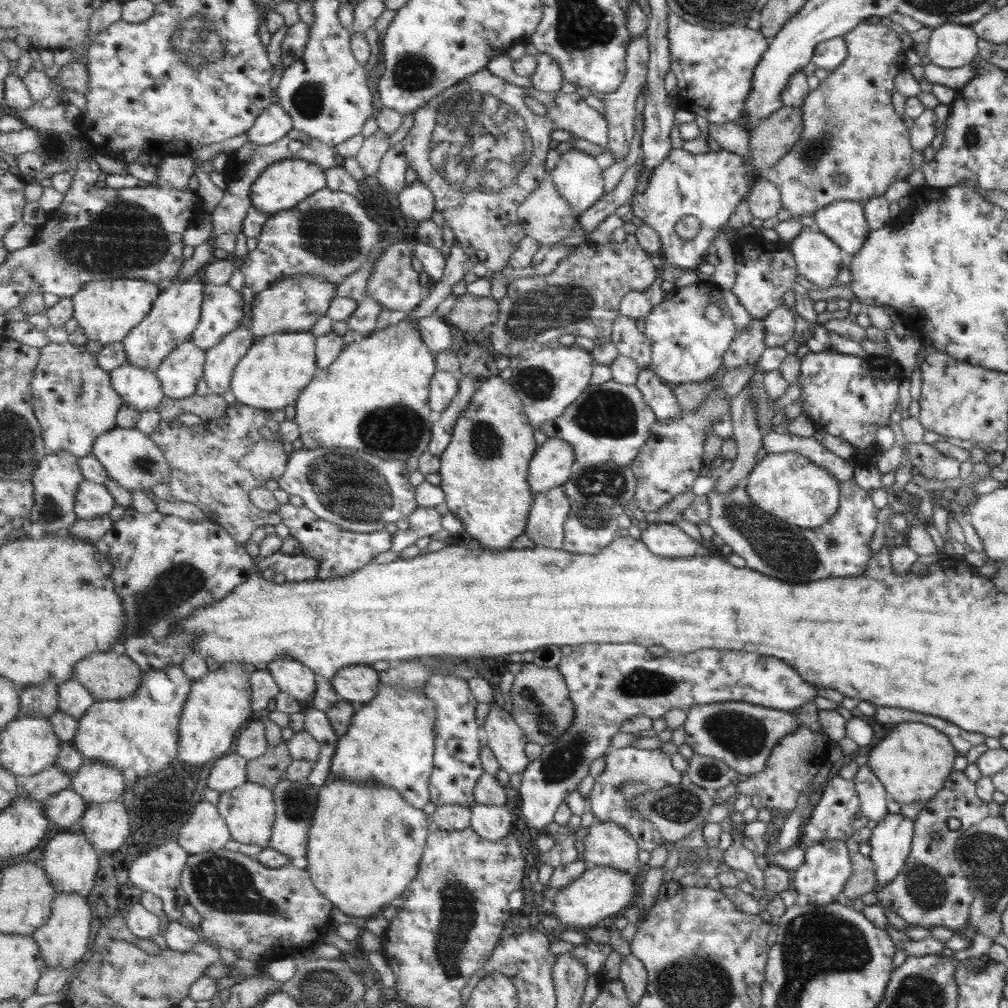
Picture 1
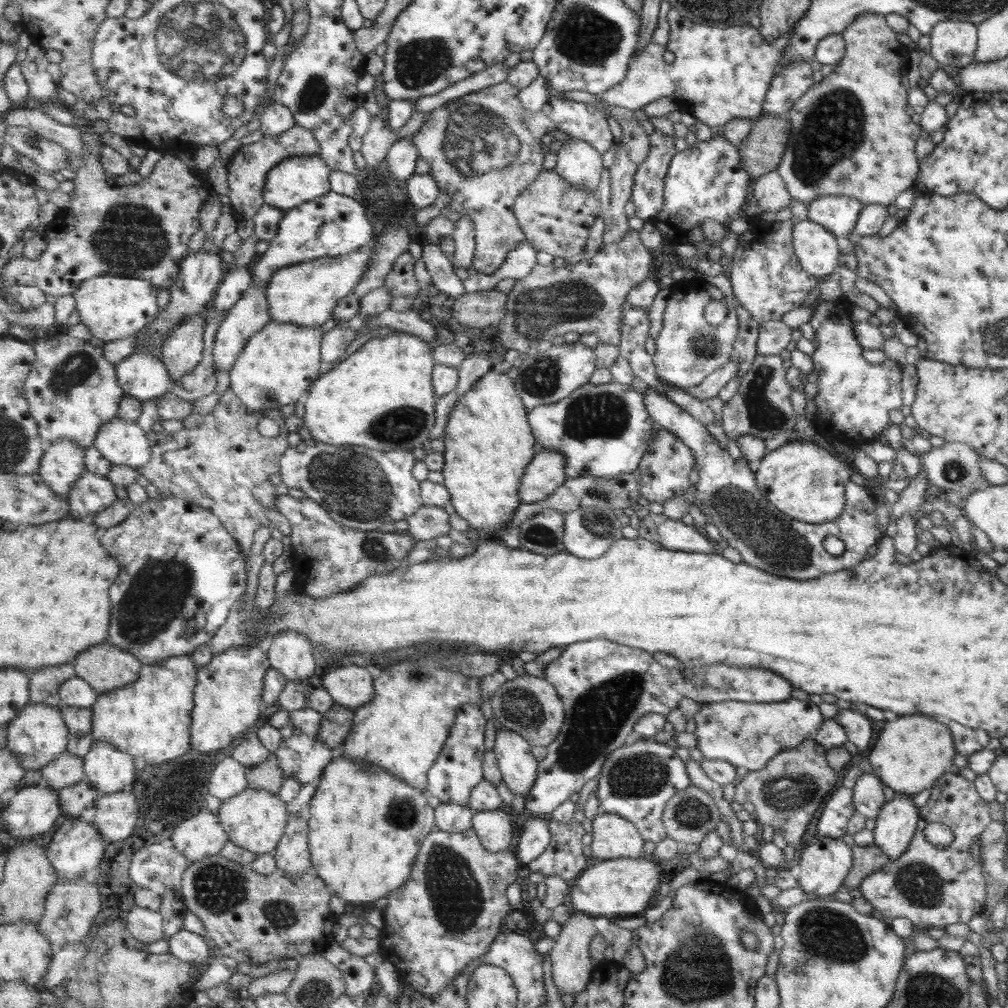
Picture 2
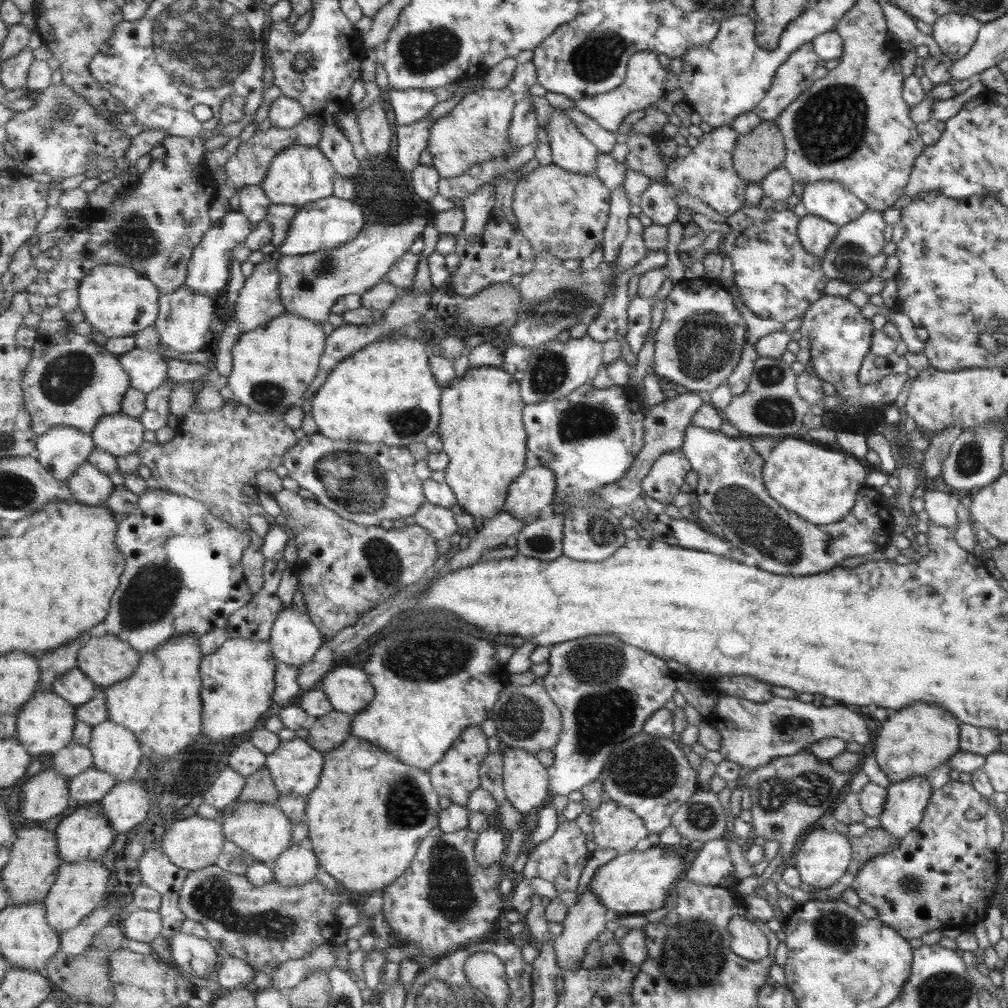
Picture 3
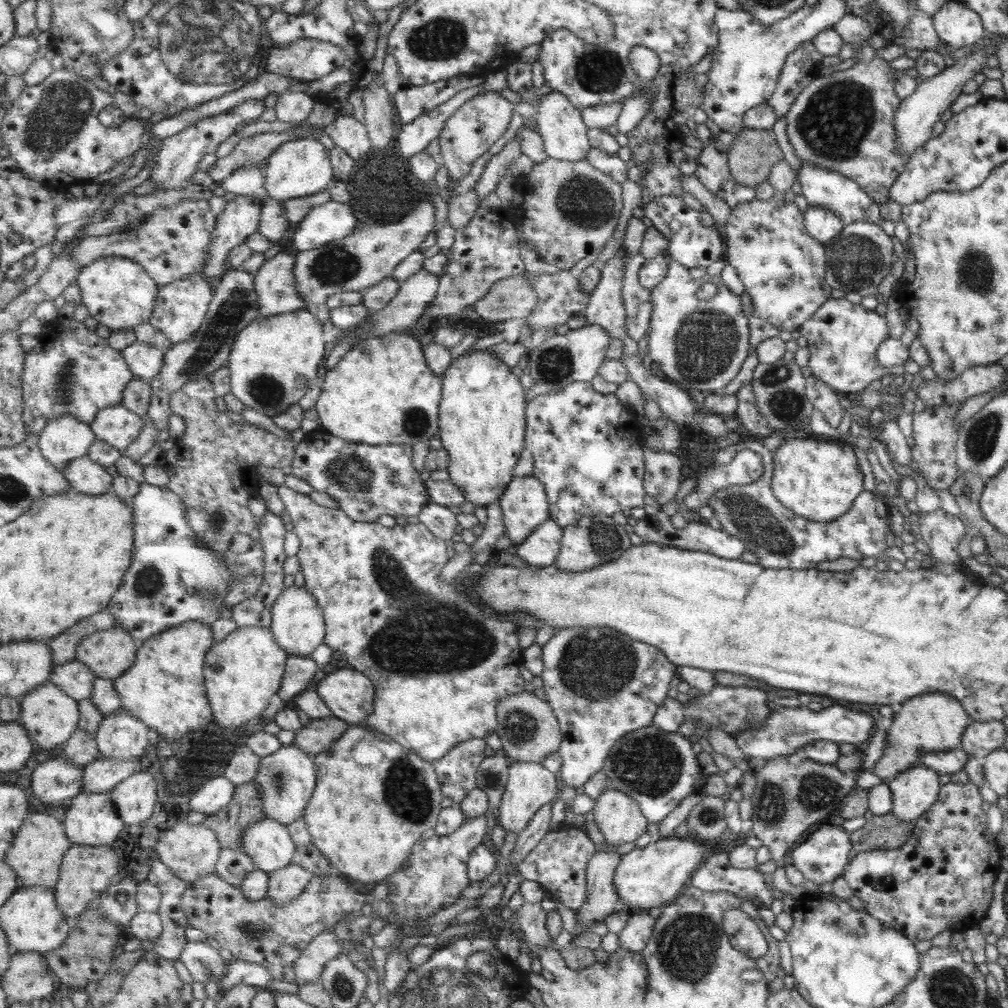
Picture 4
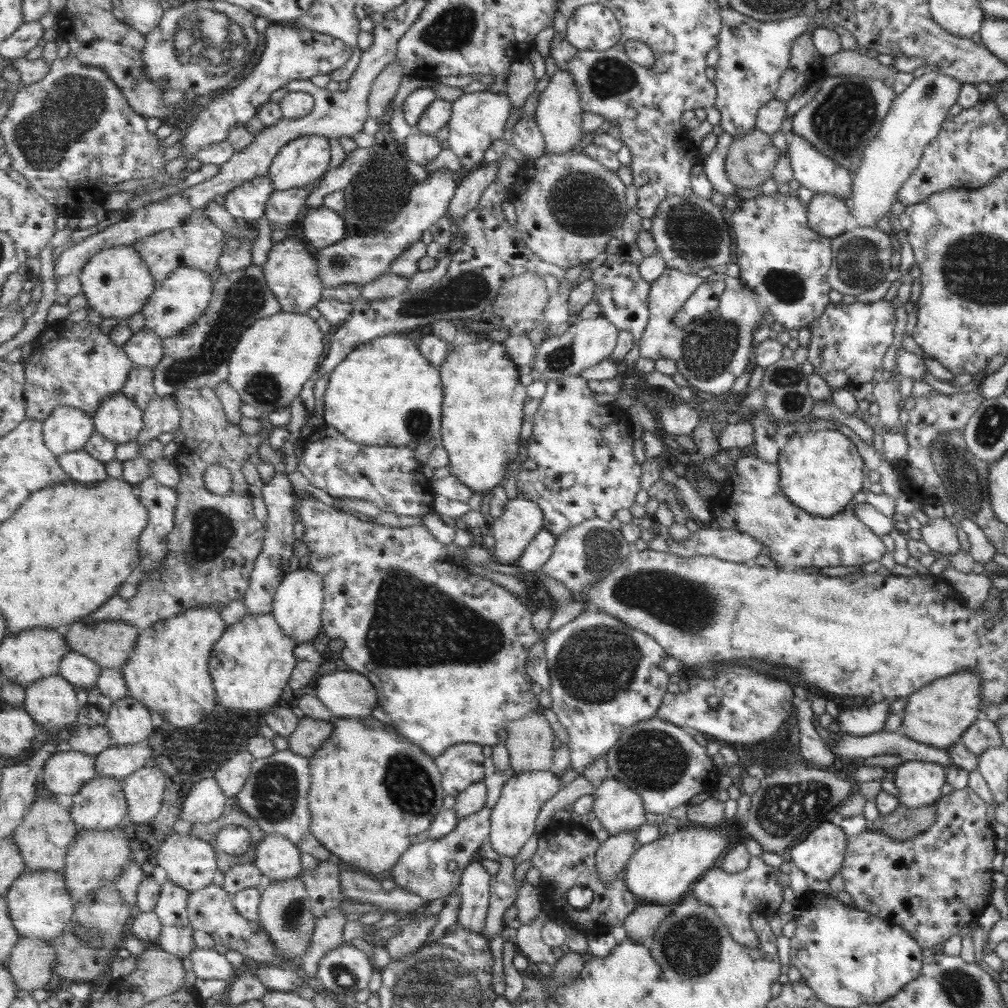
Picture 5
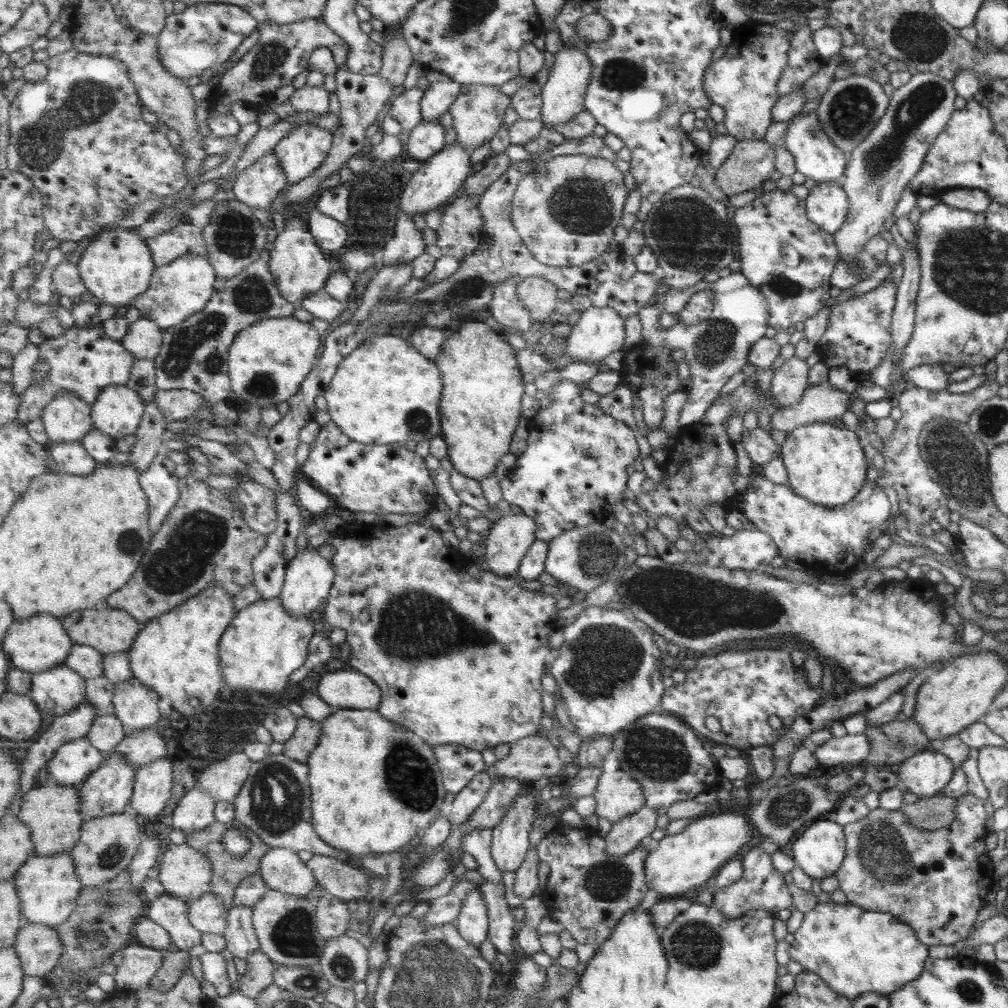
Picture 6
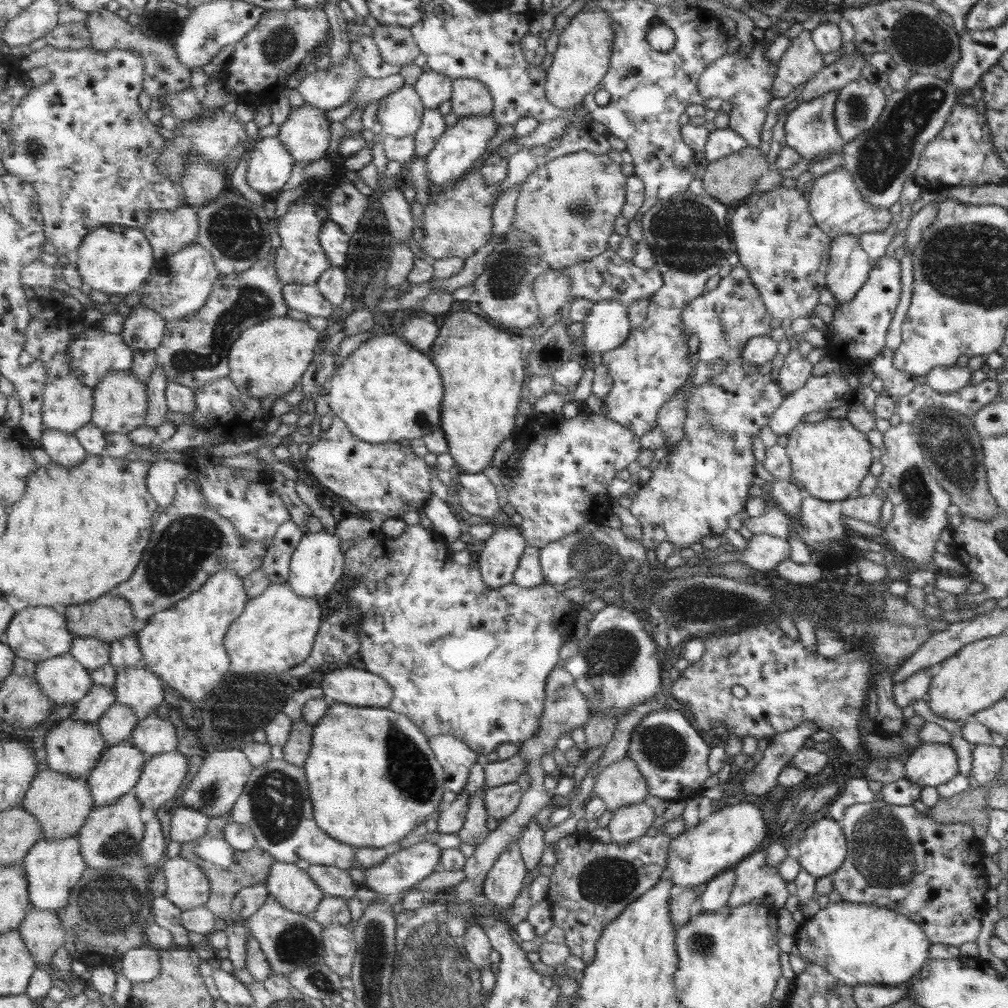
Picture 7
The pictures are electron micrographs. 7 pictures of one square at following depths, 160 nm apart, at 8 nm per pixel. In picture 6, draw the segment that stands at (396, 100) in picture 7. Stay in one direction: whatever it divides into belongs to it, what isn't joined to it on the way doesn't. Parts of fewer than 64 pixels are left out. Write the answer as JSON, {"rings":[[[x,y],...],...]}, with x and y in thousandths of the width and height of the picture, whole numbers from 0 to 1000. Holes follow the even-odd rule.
{"rings":[[[413,85],[396,89],[383,111],[397,122],[398,127],[410,129],[421,118],[418,105],[420,94],[421,89]]]}

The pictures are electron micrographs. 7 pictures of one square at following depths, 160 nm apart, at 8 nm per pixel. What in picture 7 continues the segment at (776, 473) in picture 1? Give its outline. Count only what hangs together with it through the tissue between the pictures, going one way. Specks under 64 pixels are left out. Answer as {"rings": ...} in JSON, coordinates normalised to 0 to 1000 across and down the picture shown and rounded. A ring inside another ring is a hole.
{"rings":[[[819,414],[807,420],[794,418],[779,432],[781,439],[778,445],[785,461],[786,473],[797,481],[803,492],[813,496],[834,497],[850,489],[854,475],[862,468],[862,461],[866,457],[862,449],[865,442],[858,431],[850,428],[839,415]]]}

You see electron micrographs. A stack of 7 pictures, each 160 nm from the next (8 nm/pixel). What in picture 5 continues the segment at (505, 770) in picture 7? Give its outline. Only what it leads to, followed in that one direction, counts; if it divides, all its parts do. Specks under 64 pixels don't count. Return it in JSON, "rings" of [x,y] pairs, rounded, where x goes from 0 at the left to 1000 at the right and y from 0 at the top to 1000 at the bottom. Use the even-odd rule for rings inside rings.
{"rings":[[[533,703],[519,713],[505,715],[503,726],[505,731],[501,738],[511,767],[549,763],[555,733],[537,704]]]}

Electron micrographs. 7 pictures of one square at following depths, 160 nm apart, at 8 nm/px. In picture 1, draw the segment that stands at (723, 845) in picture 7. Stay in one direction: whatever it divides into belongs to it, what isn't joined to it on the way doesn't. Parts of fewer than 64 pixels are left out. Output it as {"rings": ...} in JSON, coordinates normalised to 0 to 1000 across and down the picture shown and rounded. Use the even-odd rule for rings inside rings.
{"rings":[[[589,858],[570,875],[547,889],[551,895],[550,910],[563,917],[582,921],[600,917],[600,911],[610,911],[618,901],[624,901],[632,891],[632,879],[627,866],[606,859]]]}

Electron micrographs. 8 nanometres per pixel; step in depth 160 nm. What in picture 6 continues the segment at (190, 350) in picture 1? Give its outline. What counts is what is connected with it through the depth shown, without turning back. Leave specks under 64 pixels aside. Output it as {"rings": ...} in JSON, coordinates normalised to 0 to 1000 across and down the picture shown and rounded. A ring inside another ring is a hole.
{"rings":[[[182,254],[167,264],[155,266],[151,281],[144,292],[132,299],[140,315],[153,317],[162,327],[176,323],[188,314],[201,310],[214,290],[216,277],[213,266],[201,254]]]}

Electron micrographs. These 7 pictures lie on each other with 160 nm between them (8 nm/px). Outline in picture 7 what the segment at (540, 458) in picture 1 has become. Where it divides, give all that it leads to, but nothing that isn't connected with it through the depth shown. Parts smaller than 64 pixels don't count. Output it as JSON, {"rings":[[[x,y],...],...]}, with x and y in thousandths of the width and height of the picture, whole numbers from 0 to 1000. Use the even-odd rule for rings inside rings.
{"rings":[[[515,522],[493,523],[488,534],[480,538],[480,544],[471,556],[480,578],[489,584],[509,578],[524,542],[524,535]]]}

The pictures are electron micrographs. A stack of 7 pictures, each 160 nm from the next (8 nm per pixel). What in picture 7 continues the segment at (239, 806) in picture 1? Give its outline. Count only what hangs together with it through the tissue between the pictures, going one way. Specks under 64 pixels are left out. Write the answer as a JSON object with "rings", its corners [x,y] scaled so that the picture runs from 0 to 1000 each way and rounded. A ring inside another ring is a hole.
{"rings":[[[273,855],[267,864],[264,879],[274,894],[297,907],[312,908],[322,886],[306,867],[293,856]]]}

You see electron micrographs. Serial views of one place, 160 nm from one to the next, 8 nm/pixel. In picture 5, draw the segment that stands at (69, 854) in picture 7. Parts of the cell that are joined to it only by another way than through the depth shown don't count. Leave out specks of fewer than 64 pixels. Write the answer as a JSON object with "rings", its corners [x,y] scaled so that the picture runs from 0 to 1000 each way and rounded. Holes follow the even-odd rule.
{"rings":[[[26,863],[13,876],[8,885],[8,896],[13,917],[23,930],[41,930],[53,935],[63,929],[64,922],[71,919],[75,898],[68,885],[63,865]]]}

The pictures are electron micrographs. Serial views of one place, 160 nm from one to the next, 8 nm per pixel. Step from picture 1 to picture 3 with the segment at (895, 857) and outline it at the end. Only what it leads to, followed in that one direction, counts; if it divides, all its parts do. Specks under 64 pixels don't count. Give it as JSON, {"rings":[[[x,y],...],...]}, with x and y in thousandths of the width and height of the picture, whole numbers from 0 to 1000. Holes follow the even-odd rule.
{"rings":[[[904,770],[896,776],[883,777],[878,784],[872,820],[892,835],[912,817],[925,783],[919,772]]]}

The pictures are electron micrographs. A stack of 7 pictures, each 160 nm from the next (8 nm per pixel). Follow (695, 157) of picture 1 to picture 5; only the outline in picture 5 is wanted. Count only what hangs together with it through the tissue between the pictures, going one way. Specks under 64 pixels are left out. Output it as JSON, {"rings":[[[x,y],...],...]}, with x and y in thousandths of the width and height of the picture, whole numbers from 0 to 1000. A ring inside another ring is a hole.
{"rings":[[[720,131],[710,135],[707,148],[696,158],[697,173],[713,192],[721,195],[729,192],[729,185],[723,181],[718,168],[718,159],[721,157],[722,146],[725,145],[727,136]]]}

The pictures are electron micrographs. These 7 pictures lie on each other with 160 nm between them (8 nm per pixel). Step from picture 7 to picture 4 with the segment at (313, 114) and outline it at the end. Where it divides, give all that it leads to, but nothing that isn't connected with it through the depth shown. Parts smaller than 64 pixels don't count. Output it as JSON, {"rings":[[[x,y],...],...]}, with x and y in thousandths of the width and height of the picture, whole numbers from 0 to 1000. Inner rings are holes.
{"rings":[[[311,136],[282,141],[263,161],[263,185],[267,192],[275,198],[313,193],[326,188],[332,183],[332,168],[327,149]]]}

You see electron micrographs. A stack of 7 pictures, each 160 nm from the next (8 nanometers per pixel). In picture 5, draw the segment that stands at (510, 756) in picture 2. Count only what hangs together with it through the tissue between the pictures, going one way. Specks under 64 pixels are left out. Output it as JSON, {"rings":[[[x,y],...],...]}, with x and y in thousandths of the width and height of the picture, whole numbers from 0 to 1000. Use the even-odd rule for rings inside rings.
{"rings":[[[527,764],[526,766],[510,767],[501,776],[495,794],[488,802],[488,824],[485,834],[493,848],[510,852],[517,847],[523,833],[532,827],[533,813],[538,802],[559,782],[555,769],[545,764]]]}

